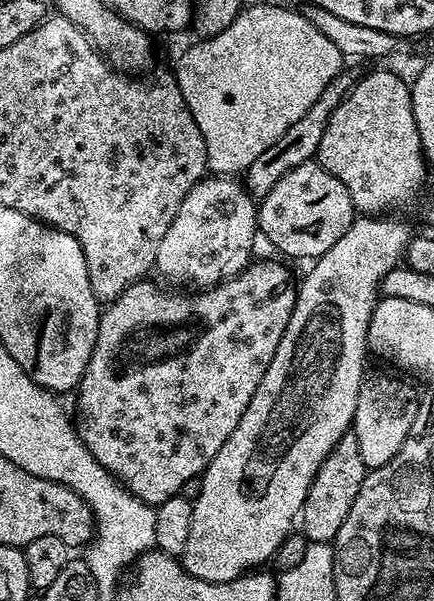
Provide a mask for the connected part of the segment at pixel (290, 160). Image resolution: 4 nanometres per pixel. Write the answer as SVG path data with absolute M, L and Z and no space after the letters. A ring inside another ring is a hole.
M350 71L337 74L333 83L329 83L329 87L325 87L325 91L319 96L317 103L313 103L313 107L309 107L309 111L305 111L305 115L301 115L301 119L297 119L297 123L293 123L293 127L289 127L289 131L285 131L285 135L281 135L281 139L277 139L277 143L273 143L273 147L269 147L269 151L265 151L247 168L245 184L247 192L252 197L263 198L266 193L273 191L277 179L289 175L289 171L293 171L293 167L301 167L301 163L312 160L318 154L321 147L321 135L327 125L329 115L347 98L347 94L351 92L356 80L356 74L353 75Z

